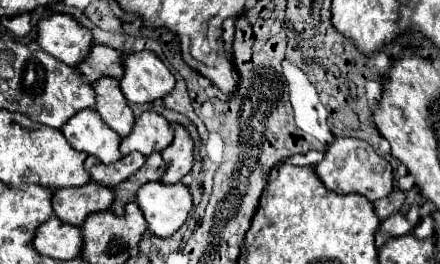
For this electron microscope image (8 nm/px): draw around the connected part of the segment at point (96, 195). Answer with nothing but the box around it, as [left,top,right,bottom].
[54,182,114,226]

